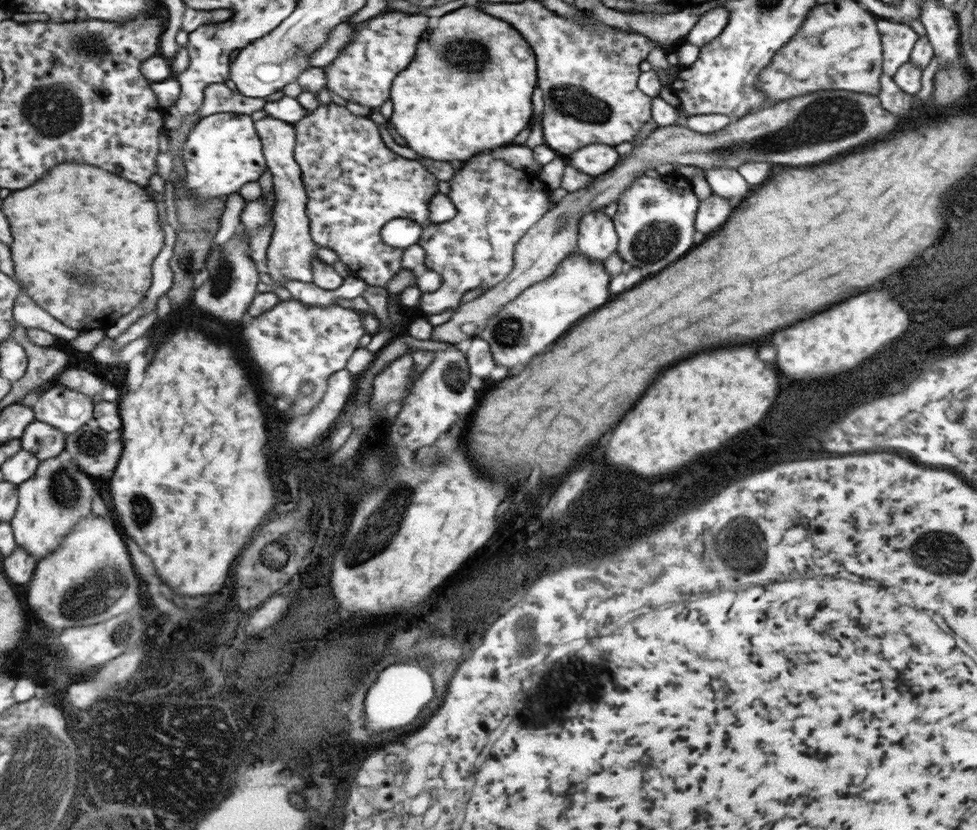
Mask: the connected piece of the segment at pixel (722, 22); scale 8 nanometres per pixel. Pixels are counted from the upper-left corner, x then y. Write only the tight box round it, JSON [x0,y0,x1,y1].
[682,6,730,49]

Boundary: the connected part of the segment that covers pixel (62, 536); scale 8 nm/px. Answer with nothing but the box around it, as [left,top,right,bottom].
[12,457,96,559]

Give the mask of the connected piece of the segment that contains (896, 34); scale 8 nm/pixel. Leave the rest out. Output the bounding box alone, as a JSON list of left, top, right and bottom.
[878,18,918,76]

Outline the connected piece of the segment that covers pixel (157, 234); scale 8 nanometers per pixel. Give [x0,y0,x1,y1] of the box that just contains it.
[3,164,167,330]

